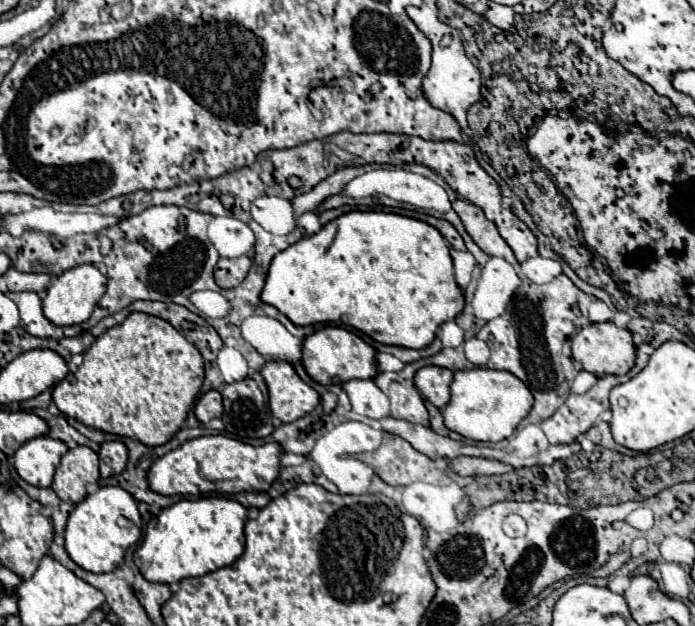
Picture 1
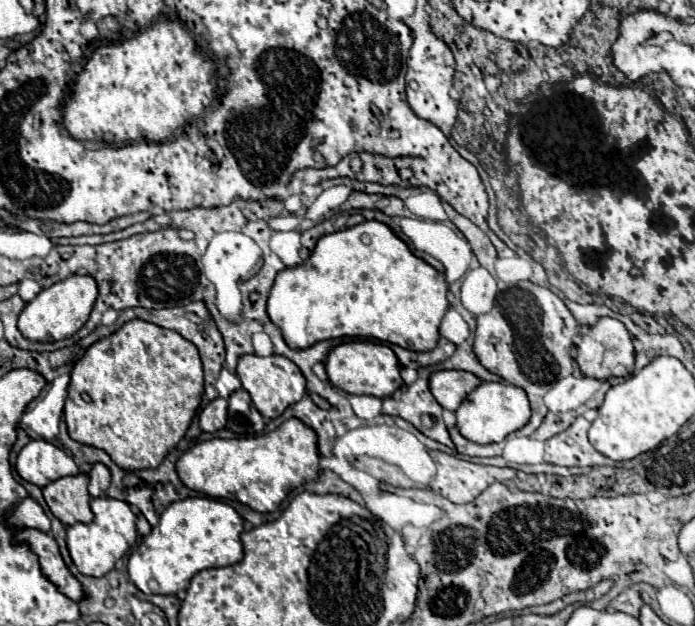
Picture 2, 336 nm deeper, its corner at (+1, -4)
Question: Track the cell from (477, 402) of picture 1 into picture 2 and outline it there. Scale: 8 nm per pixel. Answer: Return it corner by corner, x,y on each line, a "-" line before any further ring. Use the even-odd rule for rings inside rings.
482,382
474,388
456,410
456,426
460,434
476,444
502,442
508,434
520,430
530,420
530,404
522,388
508,382

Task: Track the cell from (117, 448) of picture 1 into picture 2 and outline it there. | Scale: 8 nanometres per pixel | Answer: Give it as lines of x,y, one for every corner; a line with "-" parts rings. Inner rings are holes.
100,462
94,464
90,470
90,496
92,498
104,496
108,486
110,486
110,470

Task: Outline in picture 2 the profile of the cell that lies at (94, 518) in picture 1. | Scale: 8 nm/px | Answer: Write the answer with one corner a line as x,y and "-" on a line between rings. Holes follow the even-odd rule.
94,498
92,500
92,512
94,512
94,520
90,524
84,522
76,522
74,526
68,526
68,552
76,564
76,568
86,574
86,576
104,576
106,572
110,572
116,564
116,560
120,560
138,540
138,530
136,530
136,516
130,510
130,504
126,504
124,500
116,500
116,498

